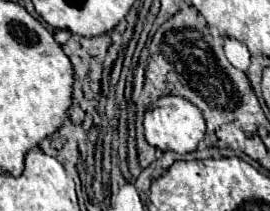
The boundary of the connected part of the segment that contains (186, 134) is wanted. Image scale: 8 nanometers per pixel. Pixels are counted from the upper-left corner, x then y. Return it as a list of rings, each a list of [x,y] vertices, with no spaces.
[[[167,95],[157,99],[145,113],[145,139],[151,147],[161,151],[175,151],[175,153],[191,153],[197,149],[197,143],[205,135],[205,119],[201,111],[183,97]]]

